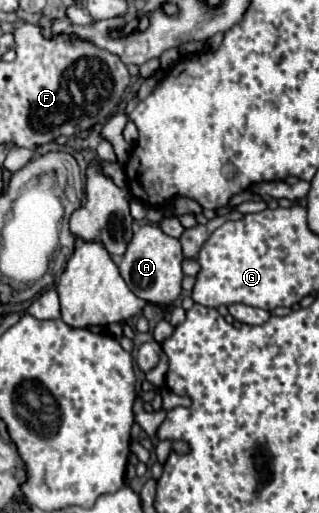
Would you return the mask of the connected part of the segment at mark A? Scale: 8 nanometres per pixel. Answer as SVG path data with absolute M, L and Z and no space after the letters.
M144 224L140 226L138 232L134 232L134 238L128 244L128 250L122 256L118 268L124 282L138 298L150 304L168 306L182 292L182 278L184 278L182 260L184 256L182 256L182 246L178 240L166 236L156 224Z

